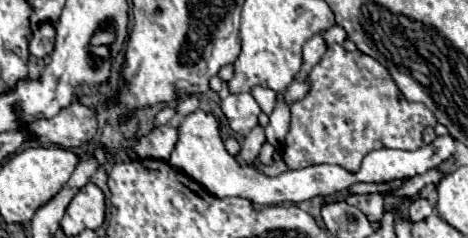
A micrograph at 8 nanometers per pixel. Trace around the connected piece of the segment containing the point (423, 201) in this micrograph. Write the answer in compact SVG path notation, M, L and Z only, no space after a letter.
M417 198L411 208L409 208L409 220L417 222L417 220L425 220L429 214L433 212L433 202L427 198Z

